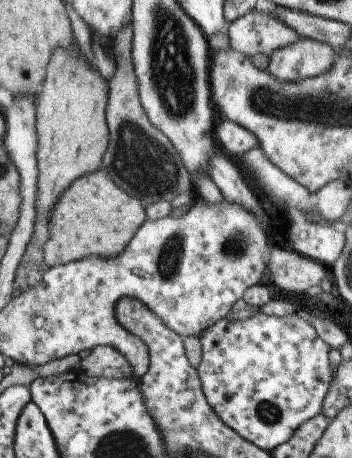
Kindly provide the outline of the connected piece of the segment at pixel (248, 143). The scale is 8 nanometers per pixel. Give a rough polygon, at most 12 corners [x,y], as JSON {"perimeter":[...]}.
{"perimeter":[[223,120],[215,141],[228,156],[259,146],[254,132]]}

